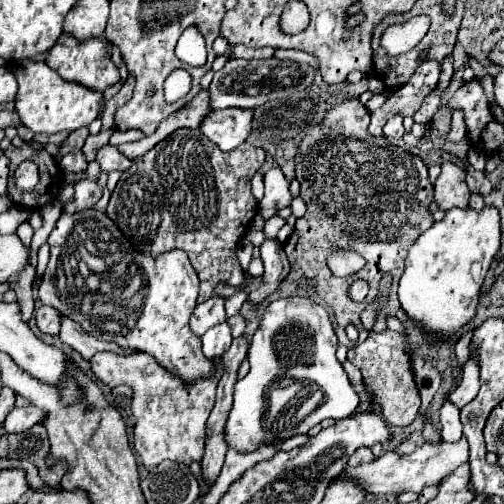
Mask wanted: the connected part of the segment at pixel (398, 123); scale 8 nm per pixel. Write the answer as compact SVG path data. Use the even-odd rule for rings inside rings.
M394 116L386 122L384 126L384 136L388 140L400 140L404 134L404 126L402 126L402 116Z

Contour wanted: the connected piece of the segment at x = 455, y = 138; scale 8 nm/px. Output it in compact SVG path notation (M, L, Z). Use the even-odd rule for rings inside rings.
M454 112L452 116L452 128L447 134L447 139L450 142L460 142L466 138L466 130L464 130L464 120L462 120L462 114L460 112Z

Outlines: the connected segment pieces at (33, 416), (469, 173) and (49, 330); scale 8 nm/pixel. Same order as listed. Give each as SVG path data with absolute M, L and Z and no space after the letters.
M26 406L26 408L14 408L6 422L4 422L4 430L6 432L26 432L30 430L34 424L42 424L46 420L48 412L42 410L42 408L36 408L36 406Z
M468 164L466 168L466 184L470 188L472 194L480 194L480 196L488 196L490 190L492 190L492 184L490 180L484 176L484 174L474 174L476 170Z
M40 306L34 314L34 322L40 332L56 336L60 330L60 312L52 310L50 306Z

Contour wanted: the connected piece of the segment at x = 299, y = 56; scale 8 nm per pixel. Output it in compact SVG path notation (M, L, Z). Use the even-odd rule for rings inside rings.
M276 49L274 56L280 60L290 60L300 64L309 64L316 69L319 67L318 59L304 51L294 49Z

